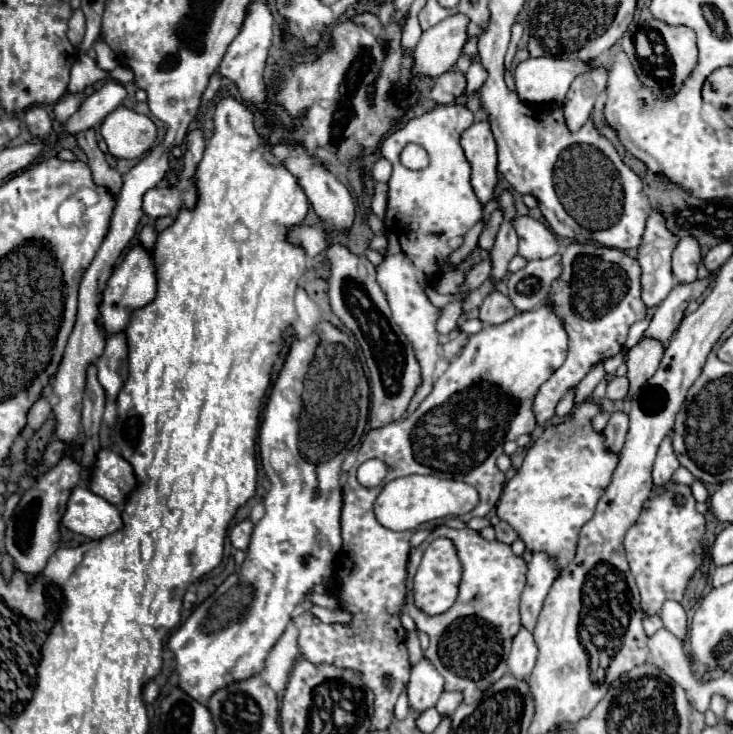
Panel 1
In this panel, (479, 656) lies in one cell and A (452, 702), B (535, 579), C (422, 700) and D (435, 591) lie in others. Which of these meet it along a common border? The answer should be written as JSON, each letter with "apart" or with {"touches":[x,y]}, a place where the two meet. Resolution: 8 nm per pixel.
{"A":{"touches":[455,691]},"B":{"touches":[521,594]},"C":{"touches":[437,670]},"D":{"touches":[420,565]}}

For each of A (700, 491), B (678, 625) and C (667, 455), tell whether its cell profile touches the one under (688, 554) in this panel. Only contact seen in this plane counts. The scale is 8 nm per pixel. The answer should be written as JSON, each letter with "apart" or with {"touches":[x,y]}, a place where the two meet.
{"A":{"touches":[692,494]},"B":{"touches":[666,600]},"C":{"touches":[664,487]}}

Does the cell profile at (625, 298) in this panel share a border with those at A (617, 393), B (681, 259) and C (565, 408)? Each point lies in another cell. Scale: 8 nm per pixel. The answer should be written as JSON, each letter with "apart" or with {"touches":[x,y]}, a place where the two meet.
{"A":"apart","B":"apart","C":{"touches":[559,402]}}

